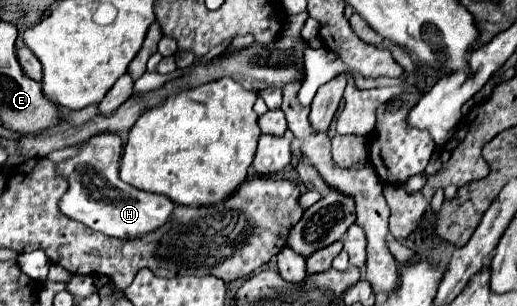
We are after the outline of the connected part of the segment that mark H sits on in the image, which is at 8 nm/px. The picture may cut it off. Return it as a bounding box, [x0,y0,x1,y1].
[59,133,175,239]

